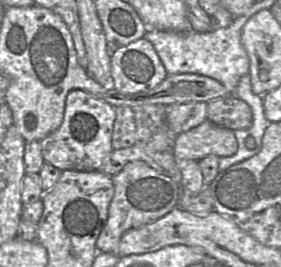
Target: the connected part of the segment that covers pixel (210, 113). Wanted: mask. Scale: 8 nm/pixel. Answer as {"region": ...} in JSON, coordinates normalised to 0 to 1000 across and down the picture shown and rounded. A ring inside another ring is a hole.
{"region":[[[811,356],[737,386],[733,446],[783,476],[858,487],[893,472],[897,419],[843,360]]]}

